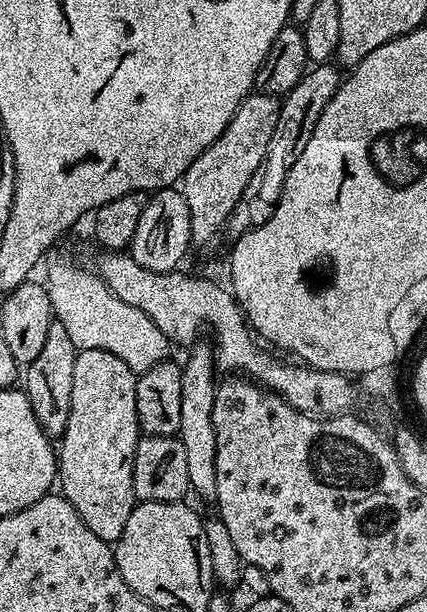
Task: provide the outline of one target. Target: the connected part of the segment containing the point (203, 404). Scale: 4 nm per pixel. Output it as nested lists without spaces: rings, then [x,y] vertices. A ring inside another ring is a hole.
[[[197,342],[188,349],[189,357],[181,364],[183,378],[183,403],[179,409],[179,438],[183,442],[183,450],[187,457],[187,478],[190,489],[198,492],[209,502],[216,501],[215,486],[215,426],[213,425],[213,407],[219,383],[215,371],[215,357],[212,343]]]

